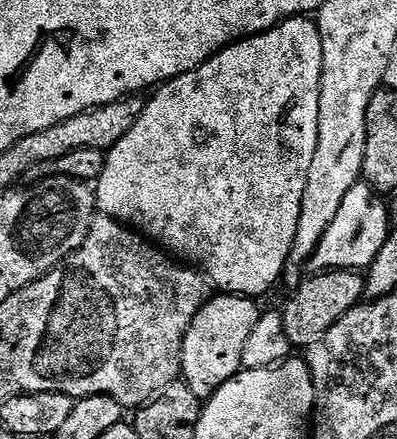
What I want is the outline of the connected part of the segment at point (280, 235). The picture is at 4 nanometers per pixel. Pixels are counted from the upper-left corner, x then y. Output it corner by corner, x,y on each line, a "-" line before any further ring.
289,17
283,23
271,27
269,31
262,31
258,35
249,35
246,39
229,43
223,51
218,52
212,59
208,59
198,69
180,75
176,79
168,80
153,94
157,94
153,99
149,98
145,102
142,117
138,117
134,129
130,129
130,133
126,133
126,137
122,137
122,141
118,141
118,145
114,145
112,150
107,152
108,160
102,169
102,177
96,180
94,184
99,214
109,215
111,219
117,219
122,224
131,225
137,232
143,233
151,242
163,248
165,252
171,253
183,260
185,264
203,271
221,292
229,295
261,297
260,295
266,294
276,282
279,284
284,274
284,266
288,264
290,249
294,245
294,237
298,233
298,217
302,213
302,197
306,193
306,177
310,177
310,161
314,161
314,149
318,149
318,101
320,100
320,78
322,77
322,37
320,36
319,26
313,20
311,23
310,20
311,18
308,17

